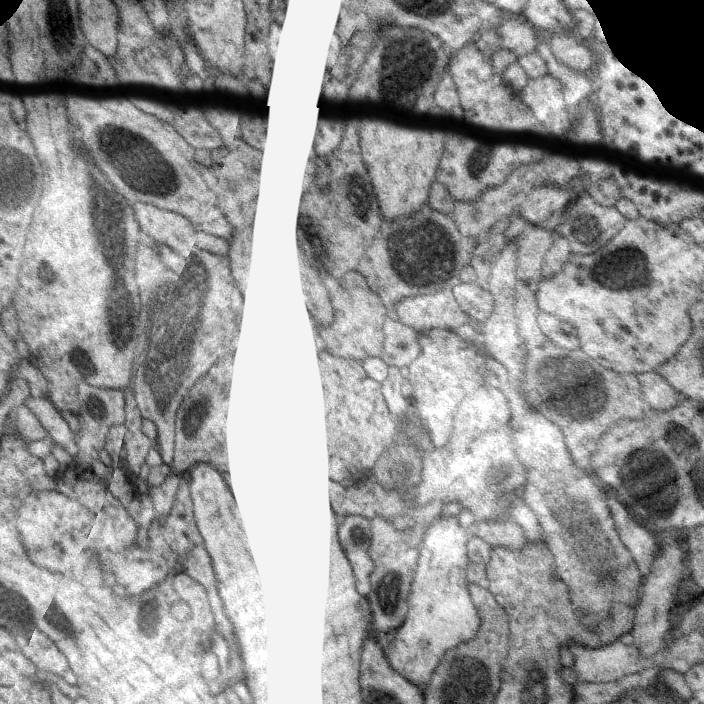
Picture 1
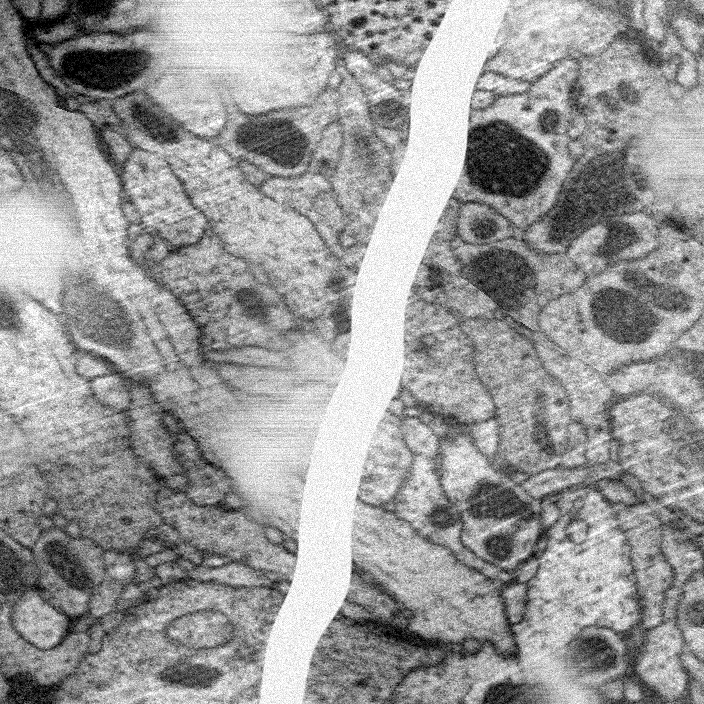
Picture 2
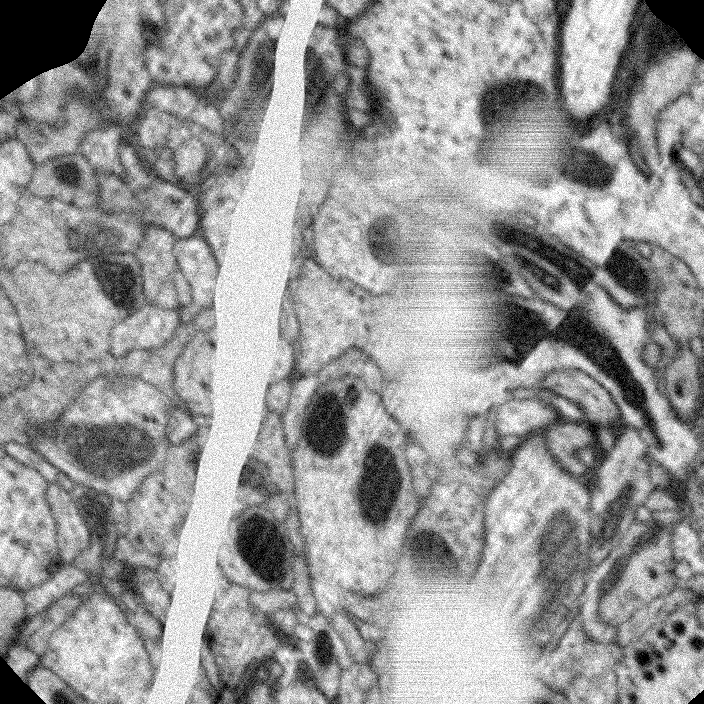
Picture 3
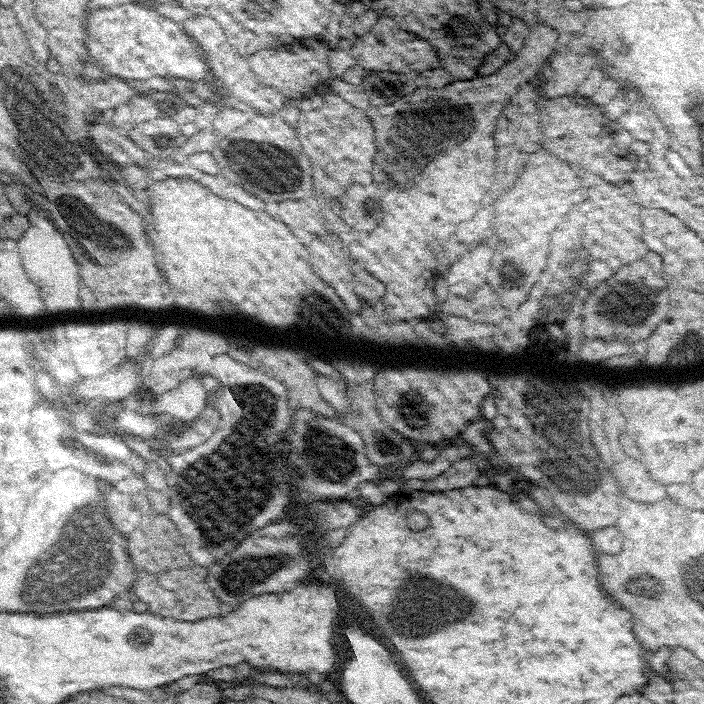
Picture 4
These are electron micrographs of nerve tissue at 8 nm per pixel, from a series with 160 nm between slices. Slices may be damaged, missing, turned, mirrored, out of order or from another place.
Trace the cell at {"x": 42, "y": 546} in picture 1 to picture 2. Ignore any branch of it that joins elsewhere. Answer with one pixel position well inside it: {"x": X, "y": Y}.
{"x": 200, "y": 628}

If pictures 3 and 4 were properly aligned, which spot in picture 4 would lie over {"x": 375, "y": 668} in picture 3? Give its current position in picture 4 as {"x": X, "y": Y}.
{"x": 104, "y": 136}

